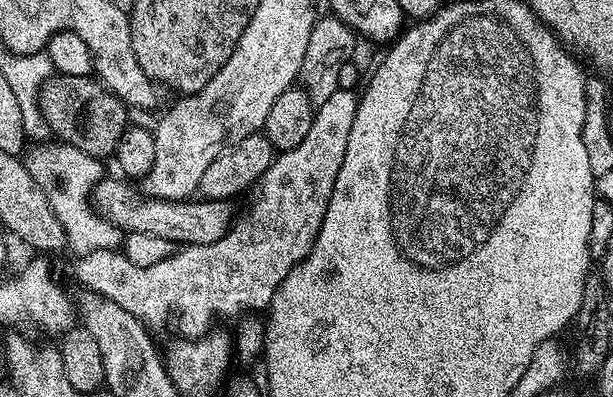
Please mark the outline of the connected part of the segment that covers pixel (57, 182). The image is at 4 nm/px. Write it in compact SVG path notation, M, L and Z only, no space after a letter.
M60 142L50 143L33 145L36 147L27 151L26 165L38 188L42 188L46 200L50 200L50 208L64 229L67 245L73 246L80 256L99 250L115 251L121 245L122 231L101 218L90 201L92 189L105 177L105 163L94 156L86 156L86 152L78 152L78 148L73 146Z

